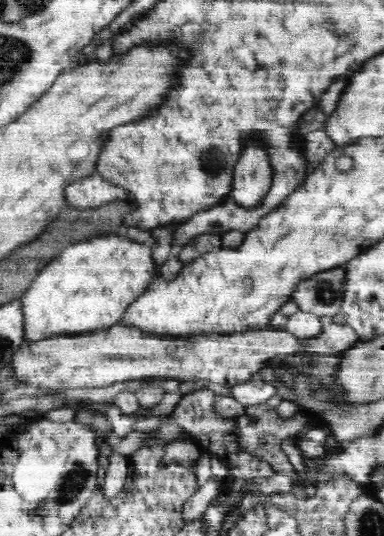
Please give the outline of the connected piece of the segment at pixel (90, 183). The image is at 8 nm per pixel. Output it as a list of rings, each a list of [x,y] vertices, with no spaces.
[[[98,173],[79,179],[65,189],[66,205],[86,210],[112,201],[133,202],[132,199],[125,189],[116,187]]]

